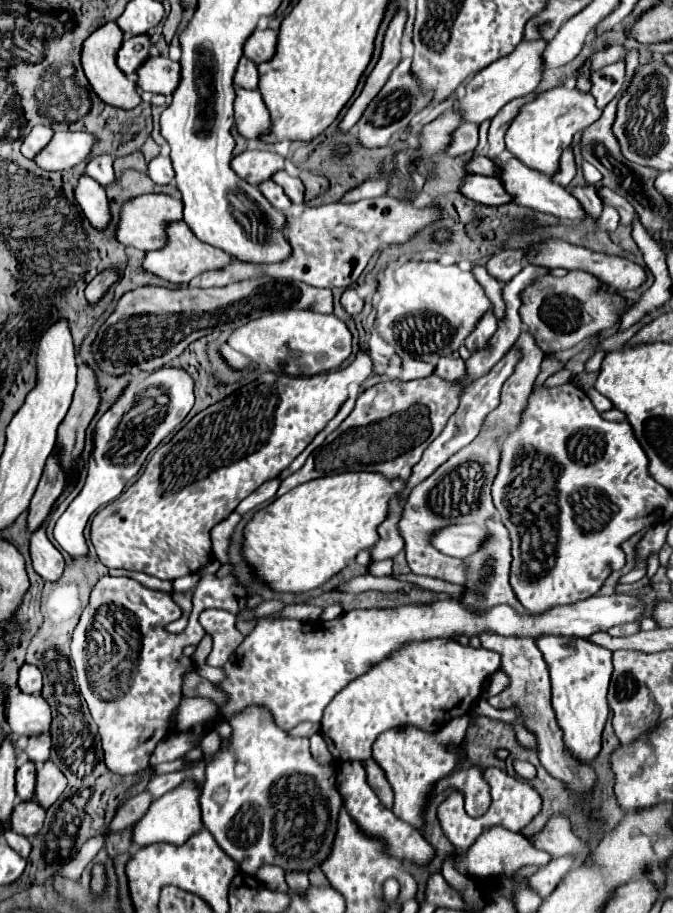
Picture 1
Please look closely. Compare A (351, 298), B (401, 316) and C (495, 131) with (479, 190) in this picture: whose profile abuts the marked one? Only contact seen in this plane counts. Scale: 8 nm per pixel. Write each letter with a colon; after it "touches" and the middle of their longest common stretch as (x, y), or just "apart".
A: apart
B: apart
C: apart

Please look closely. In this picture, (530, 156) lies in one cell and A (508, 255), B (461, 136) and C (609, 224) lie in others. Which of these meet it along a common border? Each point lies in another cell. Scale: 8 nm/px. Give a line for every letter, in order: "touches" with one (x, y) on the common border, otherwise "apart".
A: apart
B: apart
C: apart

